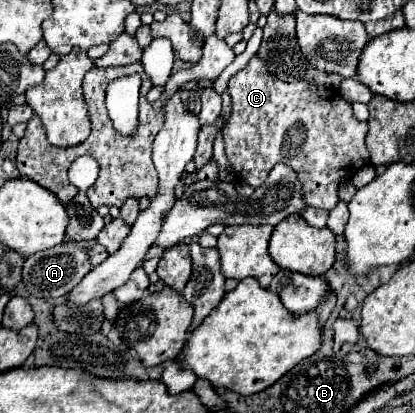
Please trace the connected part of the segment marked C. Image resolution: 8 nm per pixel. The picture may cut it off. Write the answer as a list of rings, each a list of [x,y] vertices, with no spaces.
[[[255,55],[247,63],[247,67],[229,81],[229,95],[233,101],[233,113],[229,125],[223,131],[225,153],[235,169],[235,177],[251,187],[259,187],[277,163],[285,163],[299,173],[307,203],[311,207],[321,207],[331,211],[339,203],[337,185],[343,179],[349,179],[357,169],[365,167],[369,161],[369,153],[365,147],[365,135],[369,127],[367,123],[357,121],[353,117],[351,103],[341,99],[337,89],[329,89],[313,81],[297,81],[297,83],[279,81],[269,71],[267,63]]]

